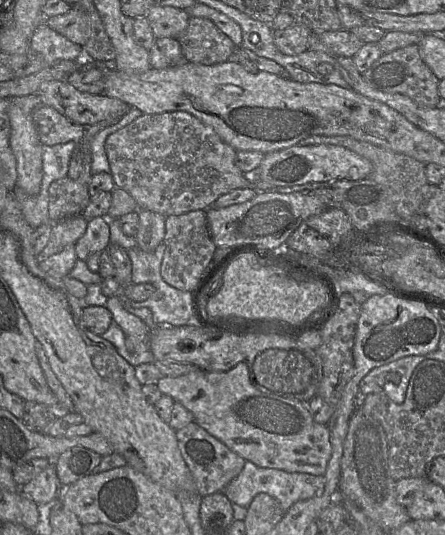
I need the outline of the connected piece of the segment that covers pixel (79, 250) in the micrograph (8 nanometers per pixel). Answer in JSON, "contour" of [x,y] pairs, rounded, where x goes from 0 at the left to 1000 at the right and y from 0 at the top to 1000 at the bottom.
{"contour":[[[240,406],[200,411],[191,436],[169,454],[173,484],[196,488],[213,473],[236,469],[247,458],[247,421]]]}

